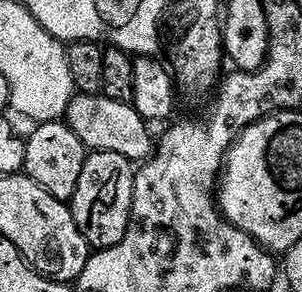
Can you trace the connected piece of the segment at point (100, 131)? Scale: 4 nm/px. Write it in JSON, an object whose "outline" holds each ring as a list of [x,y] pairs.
{"outline":[[[77,96],[67,110],[65,121],[83,145],[92,151],[117,152],[133,164],[143,164],[152,157],[153,138],[151,142],[151,134],[147,131],[149,123],[135,111],[135,107],[130,103],[117,102],[102,96],[96,96],[96,98]]]}

